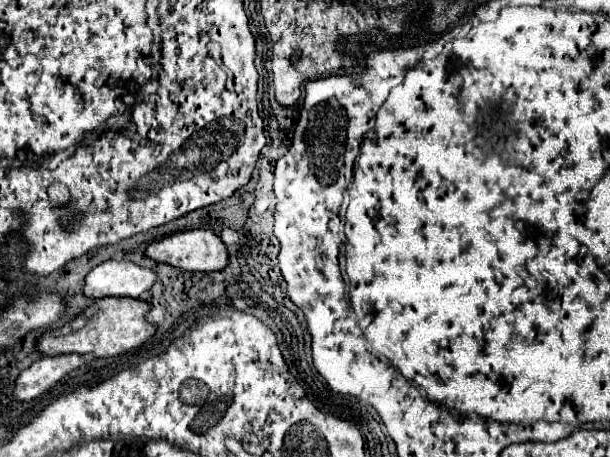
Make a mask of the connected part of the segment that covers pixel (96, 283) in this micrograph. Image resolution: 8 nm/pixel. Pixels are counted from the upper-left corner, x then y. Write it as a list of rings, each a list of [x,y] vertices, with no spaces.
[[[106,260],[90,270],[86,276],[84,294],[90,298],[104,296],[132,296],[140,298],[158,280],[158,274],[150,268],[138,266],[132,260]]]

